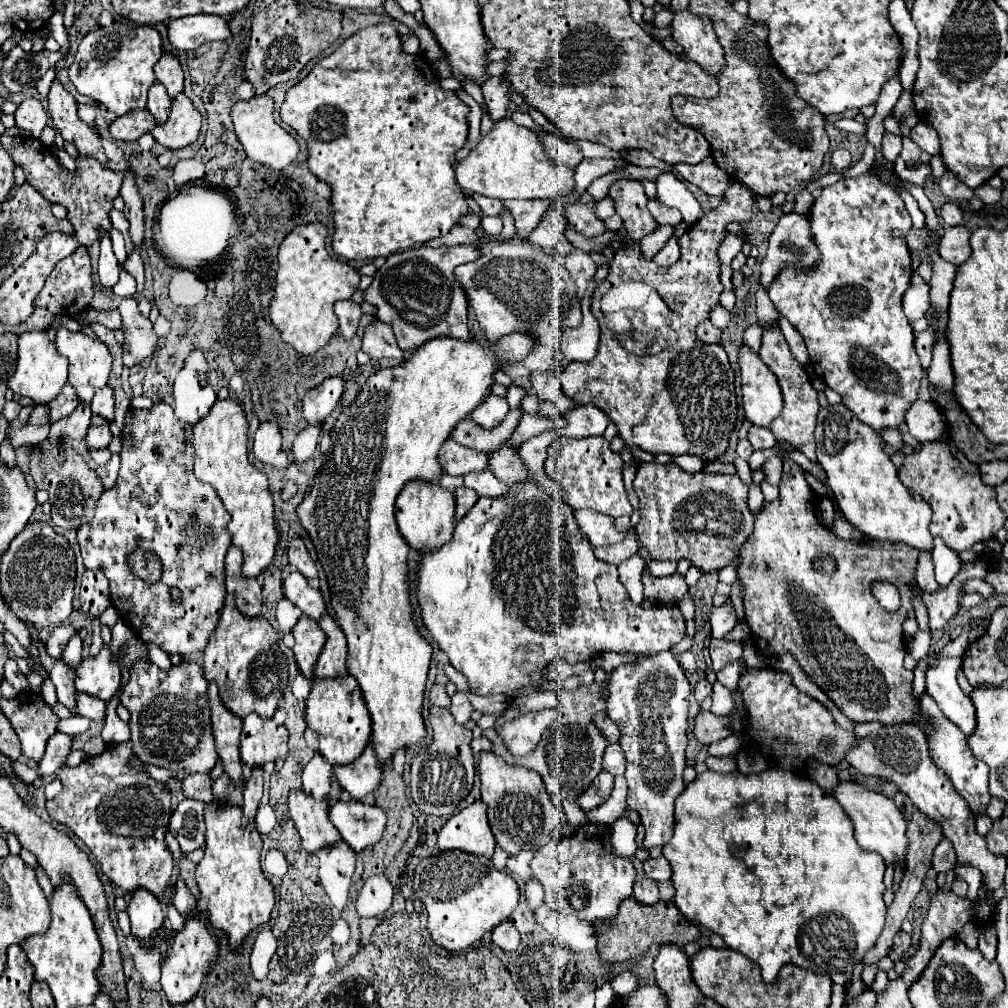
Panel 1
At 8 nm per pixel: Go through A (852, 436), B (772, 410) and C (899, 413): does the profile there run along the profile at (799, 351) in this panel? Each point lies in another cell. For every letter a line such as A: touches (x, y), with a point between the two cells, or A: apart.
A: apart
B: apart
C: touches (798, 333)

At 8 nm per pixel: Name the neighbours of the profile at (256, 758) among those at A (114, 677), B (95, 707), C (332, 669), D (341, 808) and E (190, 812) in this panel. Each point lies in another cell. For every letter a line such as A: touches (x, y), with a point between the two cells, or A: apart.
A: apart
B: apart
C: apart
D: apart
E: apart

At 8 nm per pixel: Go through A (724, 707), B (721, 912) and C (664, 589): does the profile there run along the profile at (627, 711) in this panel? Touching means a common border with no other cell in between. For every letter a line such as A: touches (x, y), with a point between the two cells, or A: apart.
A: apart
B: touches (673, 818)
C: apart

